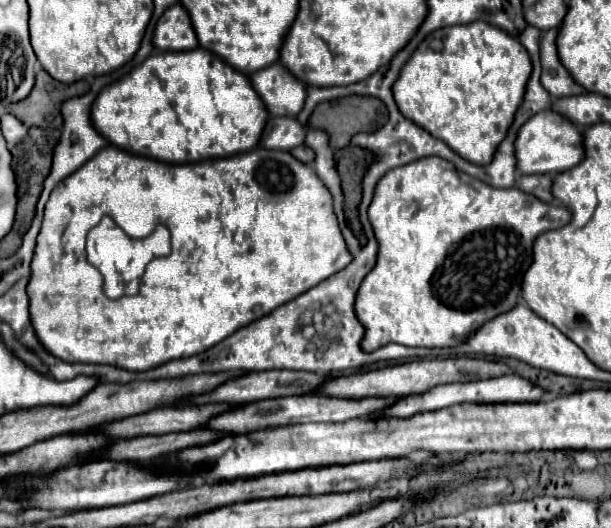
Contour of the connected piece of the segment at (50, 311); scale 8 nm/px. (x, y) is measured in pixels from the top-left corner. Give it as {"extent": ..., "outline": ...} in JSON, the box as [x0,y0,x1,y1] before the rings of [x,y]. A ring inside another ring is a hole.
{"extent":[29,145,353,371],"outline":[[[107,145],[95,157],[91,157],[83,167],[79,167],[73,175],[63,179],[53,189],[53,193],[45,205],[45,219],[43,219],[41,233],[37,237],[35,257],[31,263],[31,281],[29,281],[31,323],[33,323],[35,333],[41,339],[41,343],[55,357],[61,357],[65,361],[81,361],[81,363],[105,363],[105,365],[125,367],[129,371],[145,371],[145,369],[153,369],[153,367],[173,361],[173,359],[191,357],[191,355],[207,351],[209,347],[217,345],[219,341],[229,337],[239,327],[245,327],[247,323],[251,323],[255,319],[261,319],[263,315],[277,309],[279,305],[295,299],[297,295],[301,295],[307,289],[315,287],[317,283],[325,281],[333,273],[345,269],[351,263],[351,259],[353,257],[349,255],[341,229],[337,227],[337,217],[333,215],[333,197],[329,195],[329,189],[321,183],[321,179],[313,171],[313,167],[297,161],[289,151],[265,151],[265,147],[255,147],[253,151],[239,153],[235,157],[207,159],[201,163],[185,163],[185,165],[169,165],[163,161],[149,159],[149,157],[131,155],[115,145]],[[103,215],[109,215],[123,231],[127,231],[133,237],[149,235],[157,223],[167,225],[171,231],[173,253],[169,257],[159,257],[147,265],[147,271],[141,281],[141,291],[133,297],[121,297],[117,301],[111,301],[101,291],[101,283],[87,283],[83,279],[85,271],[91,269],[87,263],[87,253],[85,253],[85,237],[87,237],[89,229],[93,229],[103,219]]]}

